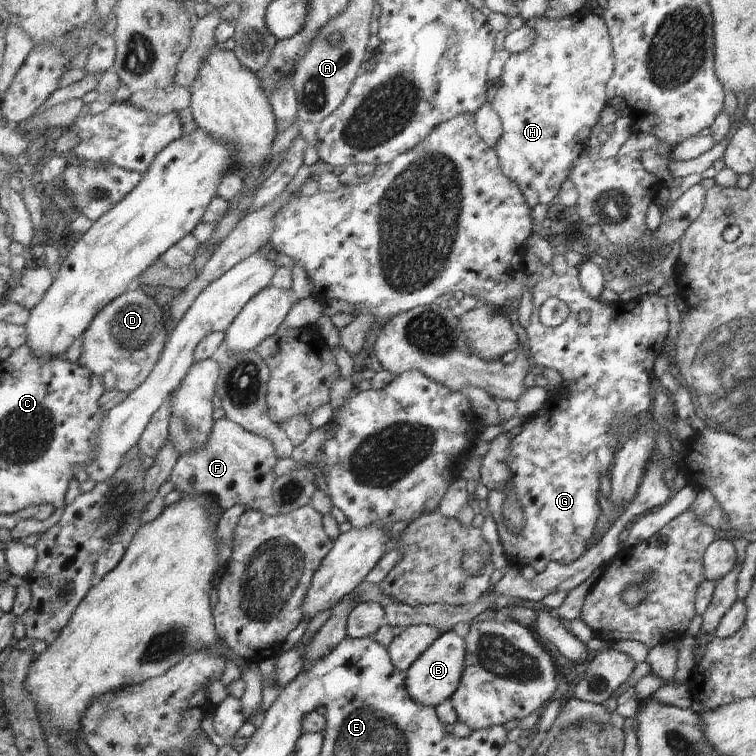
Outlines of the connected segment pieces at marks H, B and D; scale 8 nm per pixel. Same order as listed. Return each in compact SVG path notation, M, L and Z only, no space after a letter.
M581 11L556 21L529 20L525 24L535 27L537 42L529 50L513 53L507 59L503 78L491 104L501 117L504 128L504 135L495 148L502 169L520 186L528 205L535 208L539 204L549 204L567 176L569 166L587 146L587 134L606 104L605 86L613 74L614 54L606 26L597 14Z
M453 631L443 633L437 642L427 649L416 661L411 665L407 672L407 682L409 694L413 700L420 705L428 707L436 707L443 701L449 700L459 688L462 674L464 673L466 661L466 644L465 639Z
M138 288L124 292L97 314L82 334L82 352L77 362L99 375L107 391L133 392L150 377L166 347L167 310Z

